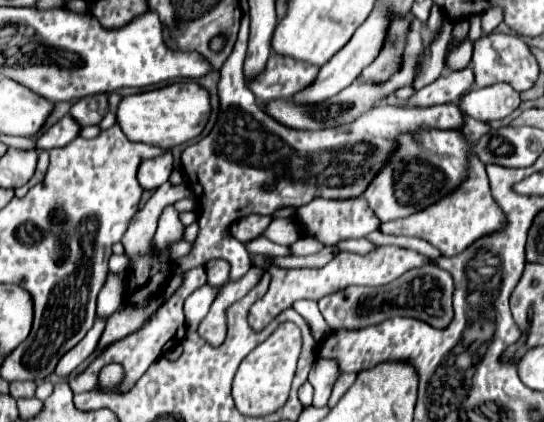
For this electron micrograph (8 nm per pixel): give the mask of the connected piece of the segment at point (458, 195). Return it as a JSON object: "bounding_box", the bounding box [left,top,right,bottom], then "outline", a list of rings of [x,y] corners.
{"bounding_box":[381,154,505,256],"outline":[[[477,154],[469,156],[469,168],[467,168],[467,178],[449,194],[433,202],[431,206],[423,208],[421,212],[415,212],[411,216],[383,222],[381,232],[387,234],[401,234],[401,236],[417,236],[439,248],[441,254],[445,256],[455,256],[461,252],[461,248],[469,246],[477,236],[483,236],[485,232],[495,232],[503,228],[505,216],[497,208],[497,202],[493,200],[489,192],[489,182],[487,182],[487,172],[485,164],[477,158]]]}

